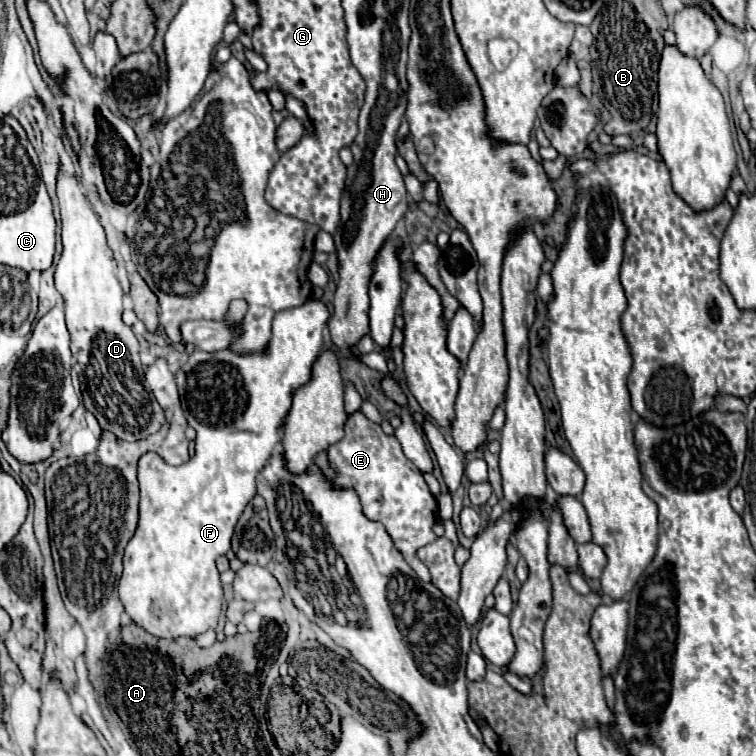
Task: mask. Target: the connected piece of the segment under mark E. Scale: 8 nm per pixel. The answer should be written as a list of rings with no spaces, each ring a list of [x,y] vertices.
[[[360,411],[350,415],[346,421],[346,435],[342,441],[328,449],[330,463],[336,469],[334,483],[340,487],[352,487],[360,501],[362,511],[368,519],[384,523],[388,527],[396,549],[404,555],[408,565],[418,573],[420,579],[430,581],[428,567],[418,559],[418,549],[436,541],[432,525],[436,523],[436,499],[430,493],[422,473],[406,459],[396,437],[388,437],[380,425],[368,421]]]

